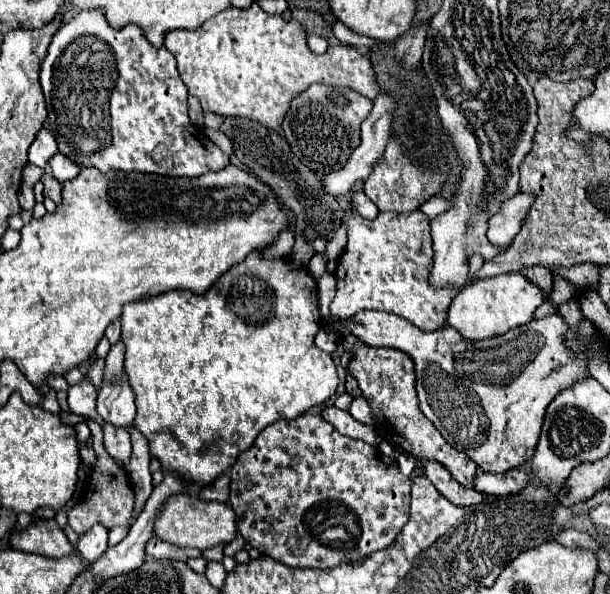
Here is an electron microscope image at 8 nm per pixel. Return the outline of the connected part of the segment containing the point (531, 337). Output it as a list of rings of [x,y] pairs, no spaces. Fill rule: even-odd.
[[[329,273],[317,279],[317,293],[321,327],[337,335],[355,335],[371,347],[395,347],[415,361],[421,411],[451,447],[471,457],[487,473],[505,473],[529,461],[551,399],[561,389],[589,377],[585,359],[567,349],[563,339],[567,325],[557,313],[529,321],[495,339],[467,341],[451,327],[425,333],[407,319],[381,311],[361,311],[351,319],[331,321],[329,306],[336,293],[336,279]],[[439,393],[447,397],[441,399]]]

